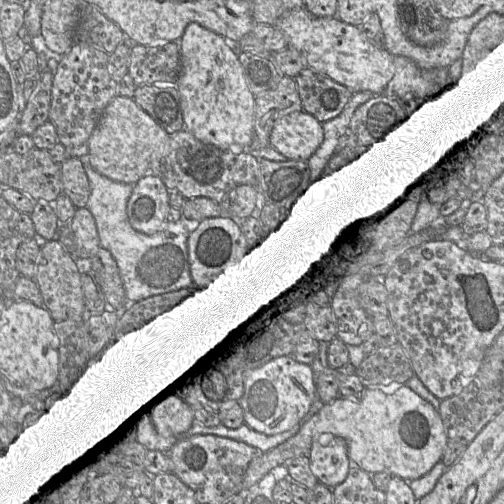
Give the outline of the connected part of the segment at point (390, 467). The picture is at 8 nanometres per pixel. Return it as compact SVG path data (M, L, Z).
M403 385L390 395L378 389L365 387L359 396L338 397L332 403L323 404L314 415L307 416L301 422L296 434L270 450L257 451L245 472L243 491L248 490L275 466L284 464L288 459L295 456L307 456L313 438L317 438L321 433L331 433L334 436L343 438L347 443L350 460L367 473L385 472L405 481L422 477L436 463L441 461L448 441L438 410L409 387Z

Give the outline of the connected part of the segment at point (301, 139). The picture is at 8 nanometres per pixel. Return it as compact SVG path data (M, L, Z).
M304 111L277 119L270 144L288 160L308 162L324 141L322 124Z

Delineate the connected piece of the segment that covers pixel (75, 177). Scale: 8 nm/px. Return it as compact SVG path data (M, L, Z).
M70 157L61 163L63 194L67 195L77 208L87 206L91 186L83 163Z

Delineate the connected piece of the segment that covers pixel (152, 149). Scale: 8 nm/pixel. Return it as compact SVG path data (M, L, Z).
M115 96L104 109L88 142L88 157L94 170L122 183L136 184L154 159L167 156L170 135L146 113L133 97Z

